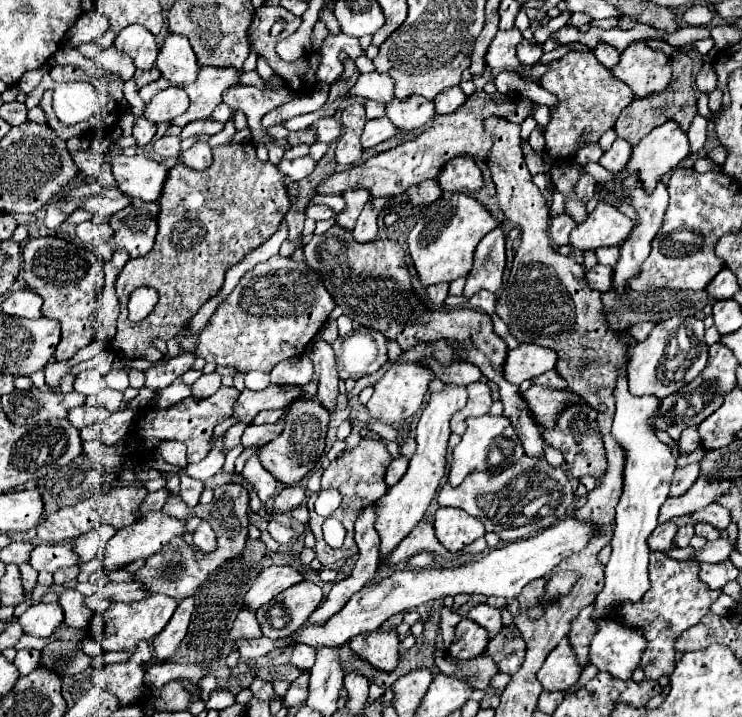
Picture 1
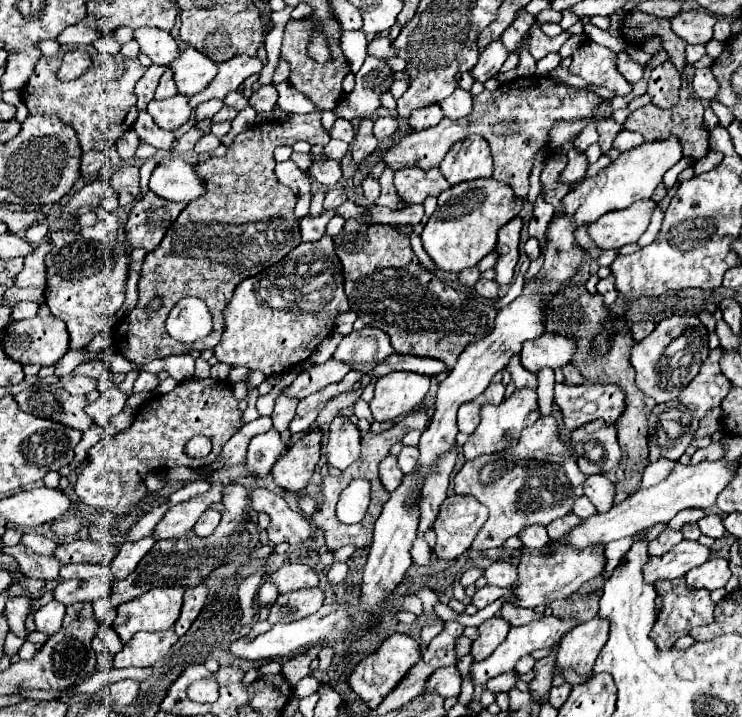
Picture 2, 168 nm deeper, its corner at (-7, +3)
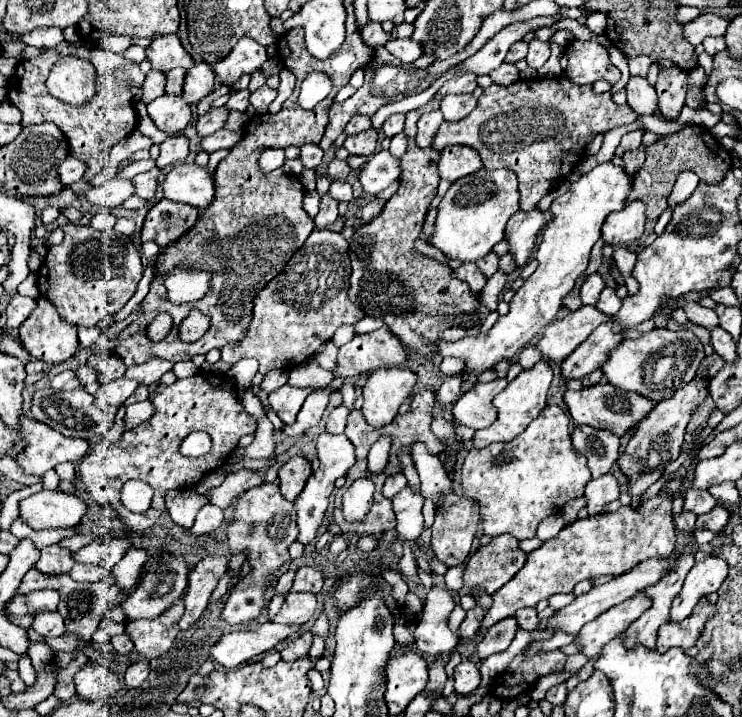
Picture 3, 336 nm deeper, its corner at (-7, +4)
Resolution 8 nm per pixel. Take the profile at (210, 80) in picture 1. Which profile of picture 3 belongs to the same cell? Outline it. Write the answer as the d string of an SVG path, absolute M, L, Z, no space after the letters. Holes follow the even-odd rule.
M240 38L240 42L232 48L232 52L214 64L214 74L220 84L234 86L244 74L252 74L268 60L266 48L260 46L252 38Z

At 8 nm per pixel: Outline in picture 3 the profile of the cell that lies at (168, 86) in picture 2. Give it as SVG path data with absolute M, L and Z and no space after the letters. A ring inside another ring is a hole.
M176 68L166 72L166 94L182 94L182 84L184 84L184 76L186 70L184 68Z

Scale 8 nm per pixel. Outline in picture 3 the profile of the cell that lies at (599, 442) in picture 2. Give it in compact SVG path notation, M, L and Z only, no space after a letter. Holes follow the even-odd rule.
M578 426L572 434L574 448L586 456L592 478L604 476L618 460L618 436L610 430Z

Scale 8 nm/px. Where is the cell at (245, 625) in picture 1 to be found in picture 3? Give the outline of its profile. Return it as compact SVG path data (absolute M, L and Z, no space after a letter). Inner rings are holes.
M288 570L286 574L282 574L278 584L276 584L276 594L288 594L288 590L292 586L292 580L294 580L294 570Z

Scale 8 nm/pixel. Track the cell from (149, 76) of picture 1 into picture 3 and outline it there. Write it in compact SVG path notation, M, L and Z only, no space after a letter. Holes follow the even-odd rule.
M150 70L148 74L146 74L146 80L144 80L144 84L142 84L142 102L144 104L148 104L148 102L152 102L154 98L158 98L158 96L162 96L164 94L164 84L166 84L166 76L162 74L162 72L158 72L158 70Z

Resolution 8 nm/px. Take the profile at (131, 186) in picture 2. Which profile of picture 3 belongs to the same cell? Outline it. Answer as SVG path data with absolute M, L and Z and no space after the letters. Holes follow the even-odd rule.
M156 166L150 172L134 176L132 182L134 182L134 188L136 188L136 196L146 198L146 200L152 198L154 190L156 190L156 176L158 176L158 168Z

